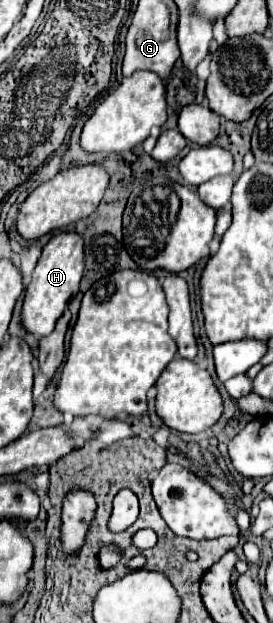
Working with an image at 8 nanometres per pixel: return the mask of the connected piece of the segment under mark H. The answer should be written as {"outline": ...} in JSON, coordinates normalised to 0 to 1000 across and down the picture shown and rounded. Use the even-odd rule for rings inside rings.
{"outline":[[[271,372],[198,376],[176,392],[154,398],[154,411],[117,437],[117,449],[95,462],[88,488],[81,488],[81,523],[95,533],[154,543],[198,530],[205,514],[227,507],[256,478],[286,472],[293,446],[308,433],[308,388]]]}

